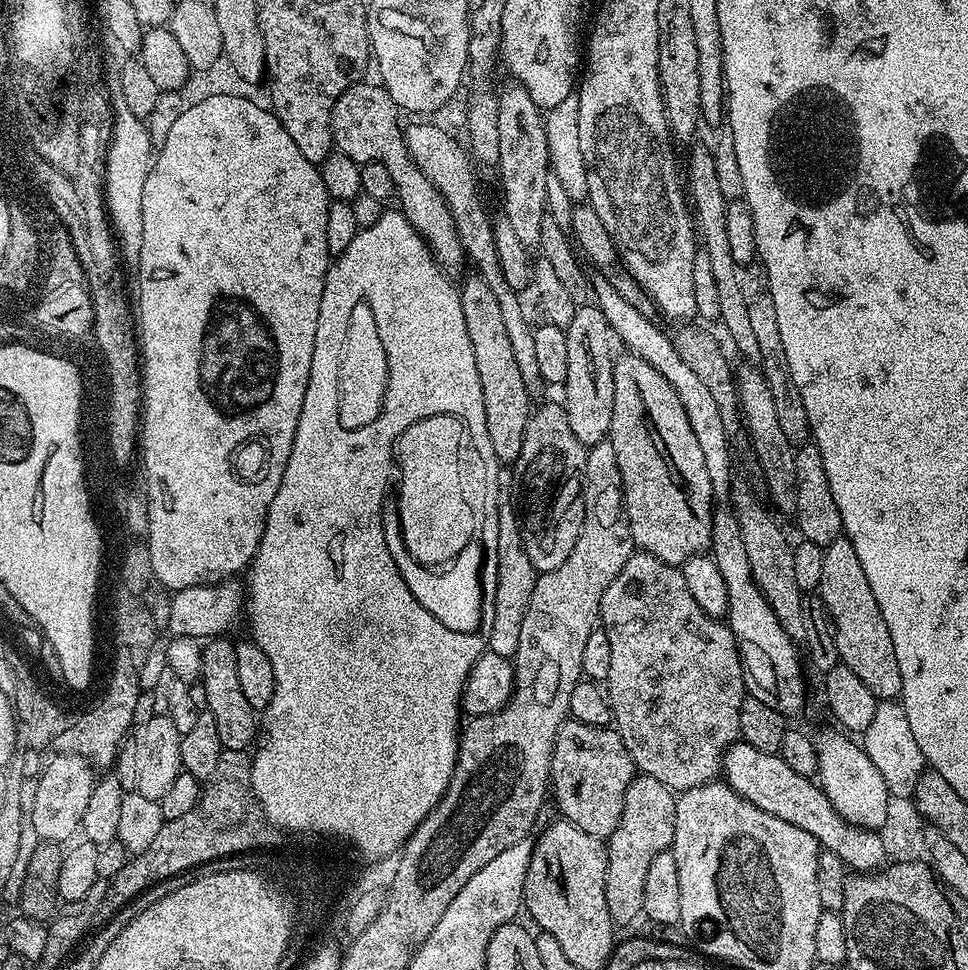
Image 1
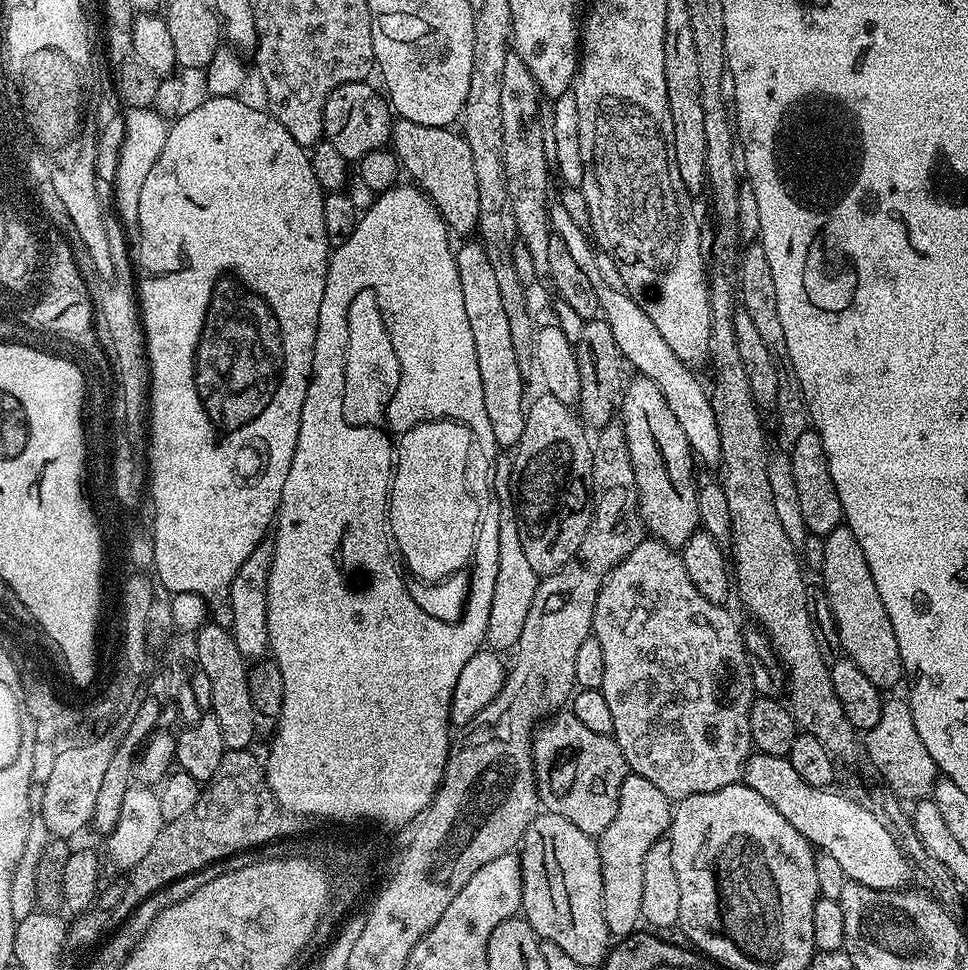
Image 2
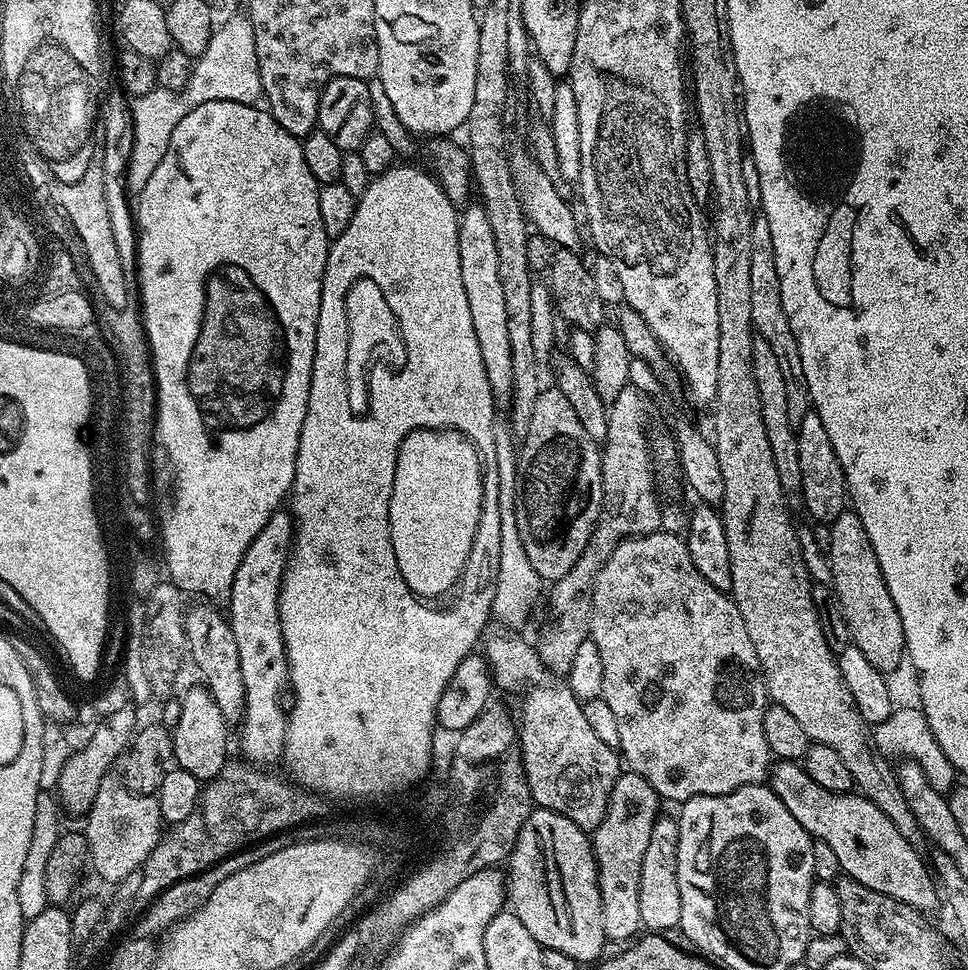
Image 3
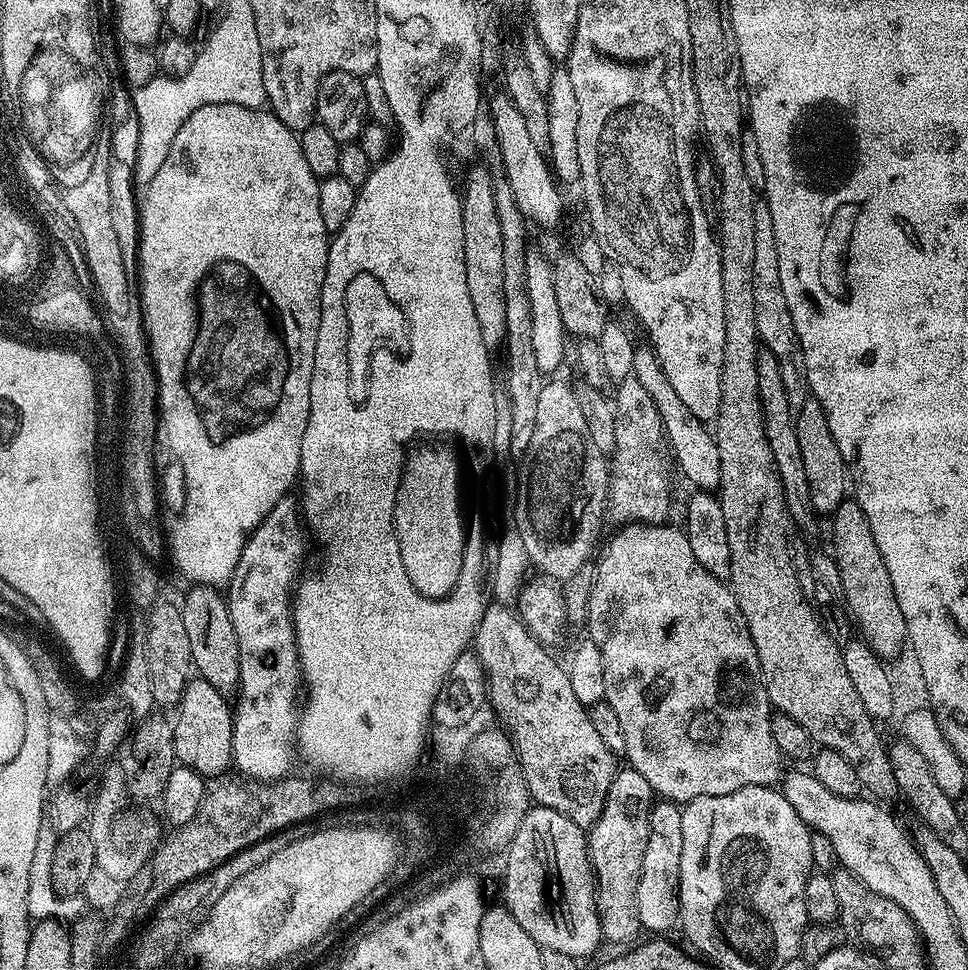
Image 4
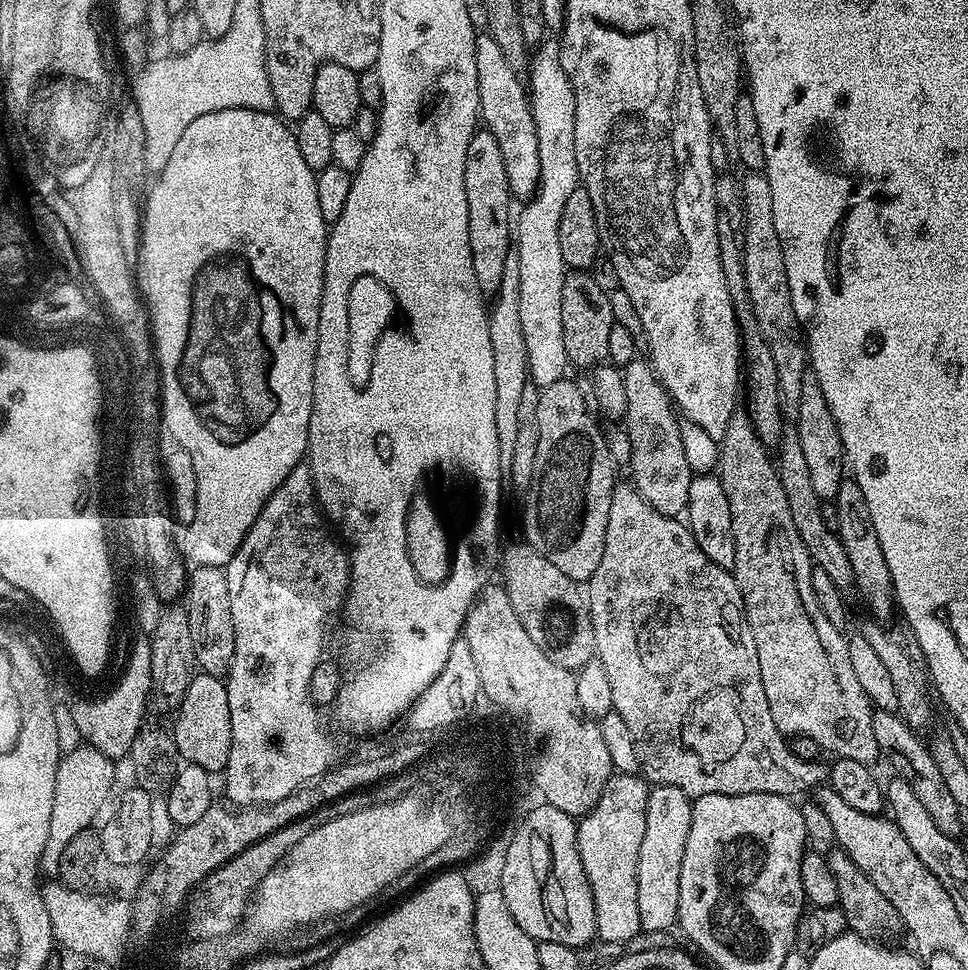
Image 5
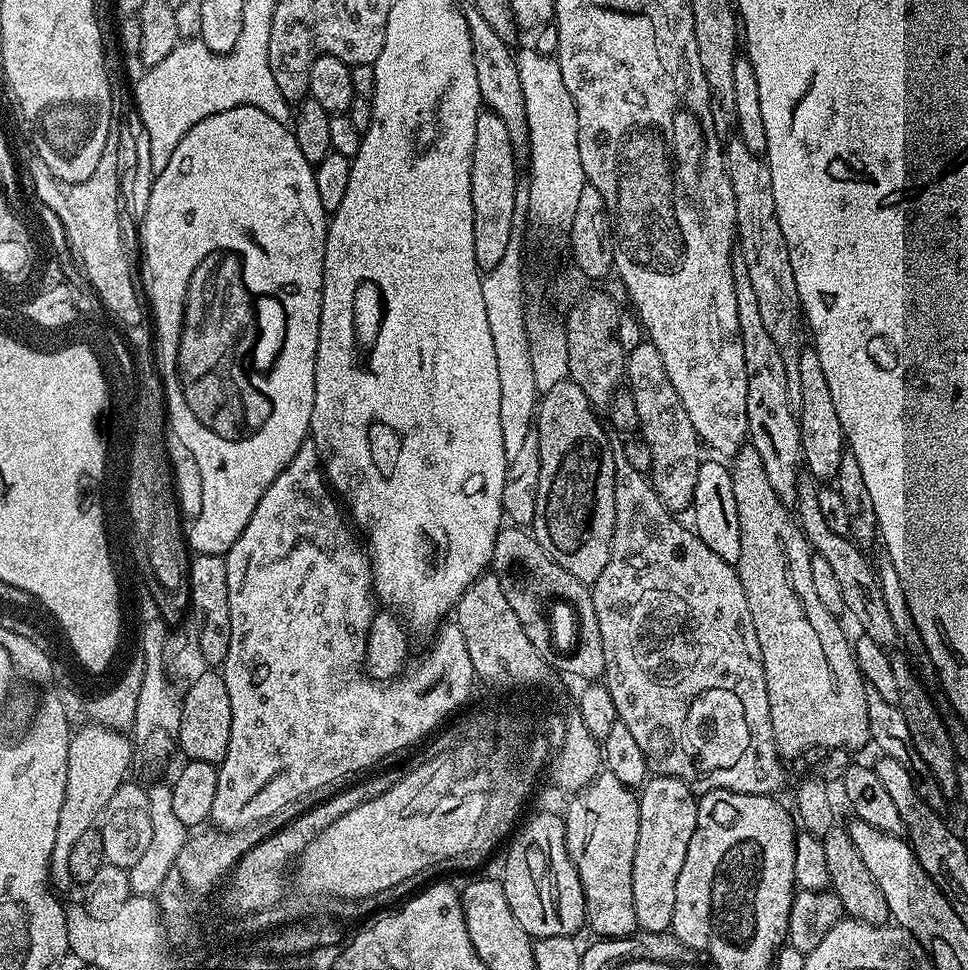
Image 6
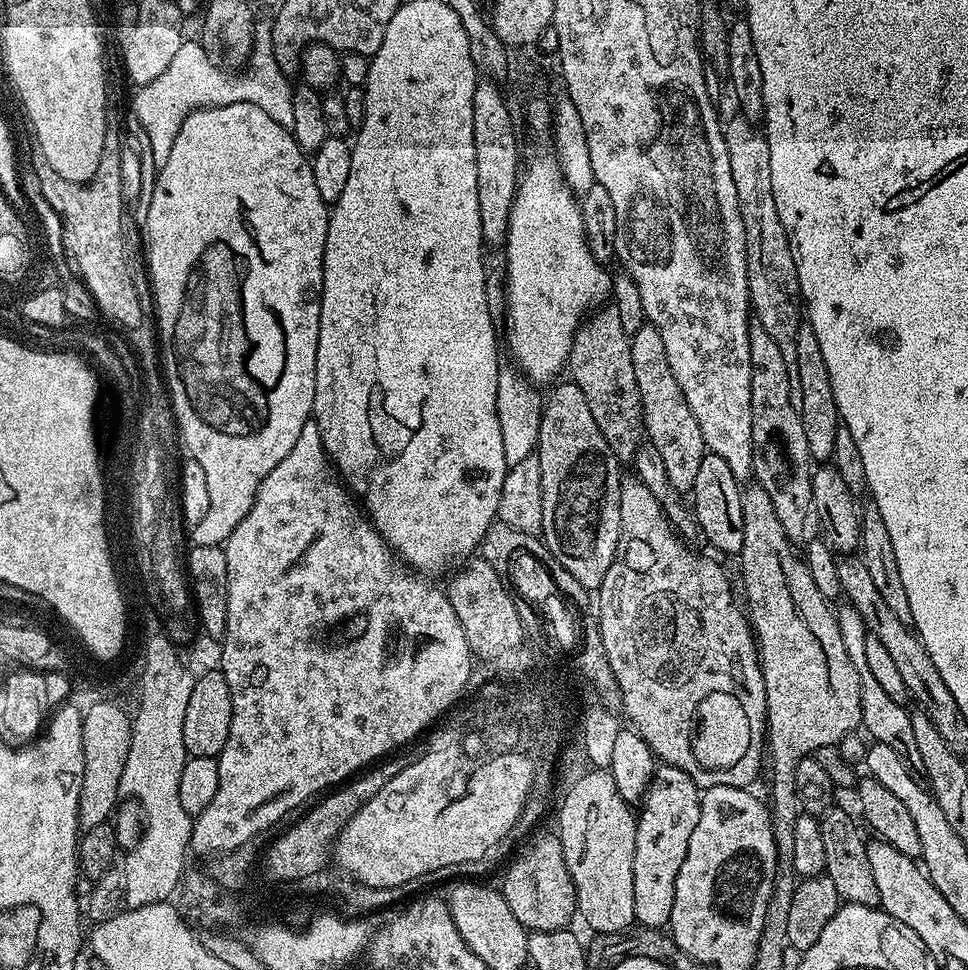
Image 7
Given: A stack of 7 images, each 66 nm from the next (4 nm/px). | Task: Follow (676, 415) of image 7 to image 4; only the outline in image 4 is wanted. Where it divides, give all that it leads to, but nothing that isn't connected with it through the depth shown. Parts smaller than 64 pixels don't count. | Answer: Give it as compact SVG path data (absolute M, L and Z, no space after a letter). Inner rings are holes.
M634 375L626 377L626 379L619 381L615 385L616 398L614 396L614 409L616 415L616 428L617 428L617 450L616 453L610 458L610 475L608 477L608 506L606 509L607 515L612 516L618 520L617 523L624 524L627 522L637 522L641 524L662 524L669 519L668 511L672 508L672 470L674 474L674 459L673 453L669 449L668 436L664 433L663 420L660 414L658 414L658 407L655 405L652 398L650 398L649 392L645 387L638 382L638 378Z

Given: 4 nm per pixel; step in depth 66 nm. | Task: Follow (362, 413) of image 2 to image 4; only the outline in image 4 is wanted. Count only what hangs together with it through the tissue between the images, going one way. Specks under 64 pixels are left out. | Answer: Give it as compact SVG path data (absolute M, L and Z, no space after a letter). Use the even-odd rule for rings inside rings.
M357 278L346 286L344 313L348 319L348 347L346 349L346 380L349 385L364 388L368 384L368 371L372 368L372 355L383 344L396 344L406 336L408 320L404 311L386 294L382 282L371 278Z

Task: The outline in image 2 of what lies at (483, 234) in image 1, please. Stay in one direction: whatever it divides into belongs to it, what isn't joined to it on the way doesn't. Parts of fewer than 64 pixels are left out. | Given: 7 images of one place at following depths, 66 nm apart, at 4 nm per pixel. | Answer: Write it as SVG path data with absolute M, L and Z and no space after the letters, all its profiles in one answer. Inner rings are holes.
M397 119L392 125L391 151L396 153L396 159L400 161L401 169L413 176L415 183L419 185L425 196L435 205L445 224L460 238L468 236L479 229L478 224L478 177L474 175L474 154L470 154L470 146L466 138L459 131L451 127L439 128L438 126L426 126L422 122Z

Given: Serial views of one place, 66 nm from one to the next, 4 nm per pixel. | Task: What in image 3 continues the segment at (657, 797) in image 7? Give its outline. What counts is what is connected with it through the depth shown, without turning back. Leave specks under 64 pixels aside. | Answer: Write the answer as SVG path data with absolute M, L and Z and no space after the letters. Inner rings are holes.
M661 814L650 830L650 842L642 858L642 878L638 886L642 925L649 933L667 934L679 929L682 918L682 894L678 890L678 819Z

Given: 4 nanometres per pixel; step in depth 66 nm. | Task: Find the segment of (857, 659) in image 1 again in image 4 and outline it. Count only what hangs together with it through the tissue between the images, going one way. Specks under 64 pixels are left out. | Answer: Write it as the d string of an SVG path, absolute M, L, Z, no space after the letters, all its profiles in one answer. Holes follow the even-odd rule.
M854 498L844 499L838 510L831 512L830 520L832 520L830 552L837 564L838 574L841 575L843 603L848 603L847 611L864 641L881 658L896 656L906 648L908 639L906 618L902 618L902 606L898 606L898 598L890 582L890 570L886 570L886 562L882 562L882 553L878 551L878 542L874 542L870 522L866 522L866 514L862 514L862 506Z

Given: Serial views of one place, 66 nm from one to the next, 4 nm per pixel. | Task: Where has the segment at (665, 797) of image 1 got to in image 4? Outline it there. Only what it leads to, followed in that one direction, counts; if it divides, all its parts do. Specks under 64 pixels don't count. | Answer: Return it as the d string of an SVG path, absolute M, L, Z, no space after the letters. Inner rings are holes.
M621 767L610 782L602 814L586 832L588 861L592 863L592 874L596 878L600 934L610 943L631 945L642 932L638 918L638 878L642 874L646 838L650 834L648 811L653 803L654 793L650 782L646 782L638 770Z

